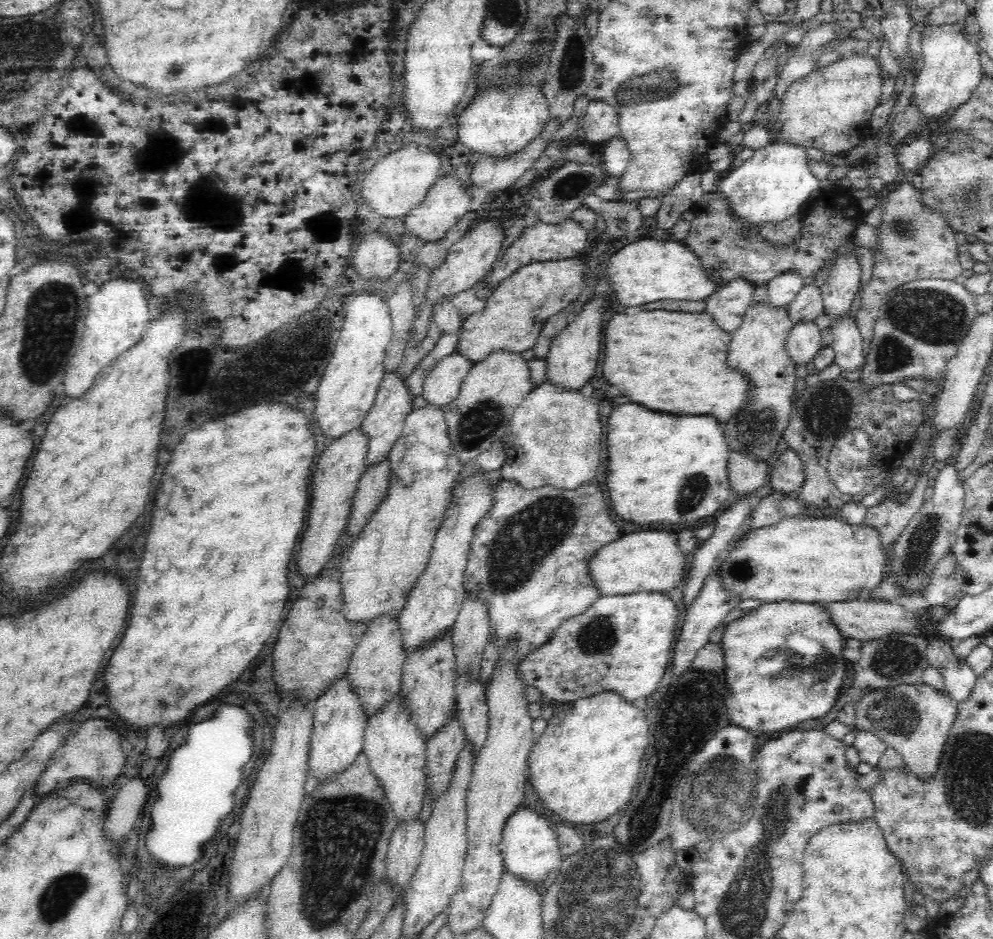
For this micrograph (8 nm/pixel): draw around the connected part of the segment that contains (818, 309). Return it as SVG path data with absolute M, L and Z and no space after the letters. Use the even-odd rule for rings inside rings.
M814 284L805 285L785 309L791 324L815 322L814 320L823 312L820 287Z

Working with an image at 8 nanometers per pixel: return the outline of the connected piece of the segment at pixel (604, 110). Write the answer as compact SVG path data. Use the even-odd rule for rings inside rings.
M602 100L589 101L584 114L582 128L583 142L587 145L602 143L620 134L618 112Z

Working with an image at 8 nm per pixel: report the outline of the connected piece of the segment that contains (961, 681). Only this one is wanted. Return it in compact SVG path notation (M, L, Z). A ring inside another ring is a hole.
M929 640L926 658L944 678L945 692L957 704L968 700L975 686L977 676L965 659L956 657L952 651L953 643L948 640Z

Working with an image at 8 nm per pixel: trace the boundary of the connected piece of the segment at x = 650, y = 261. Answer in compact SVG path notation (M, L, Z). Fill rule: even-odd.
M653 238L626 244L612 254L606 264L606 282L616 302L624 306L640 306L657 300L707 299L715 291L690 248L681 242Z

